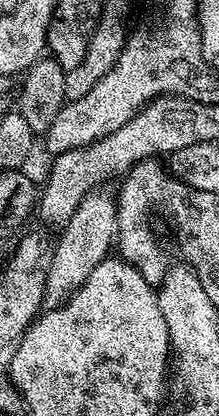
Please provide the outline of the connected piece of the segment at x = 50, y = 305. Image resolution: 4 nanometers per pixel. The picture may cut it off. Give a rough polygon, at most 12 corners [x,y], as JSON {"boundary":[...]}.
{"boundary":[[87,193],[58,233],[43,302],[58,308],[116,243],[116,193]]}

